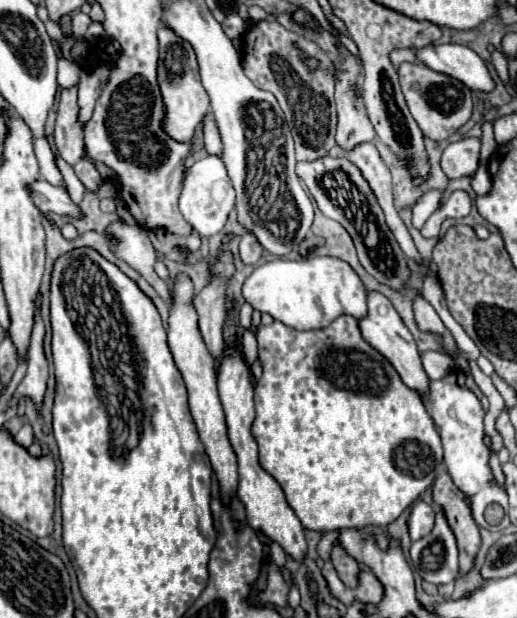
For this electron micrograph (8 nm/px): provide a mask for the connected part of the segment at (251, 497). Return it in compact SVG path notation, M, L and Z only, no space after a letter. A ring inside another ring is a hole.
M227 348L223 352L223 364L219 368L219 398L227 416L227 432L229 432L229 440L231 446L237 454L237 464L239 464L239 486L237 486L237 496L239 500L243 500L245 508L247 508L247 522L255 528L261 530L263 534L267 534L271 540L279 542L287 554L291 554L293 558L301 560L307 552L307 544L303 538L303 526L299 522L299 518L295 516L295 512L291 510L291 506L287 504L287 498L281 490L281 486L277 484L277 480L263 470L263 466L259 464L259 446L253 438L251 426L255 420L255 412L253 412L253 384L251 384L251 372L249 366L245 364L243 356L239 354L239 350L231 350Z

